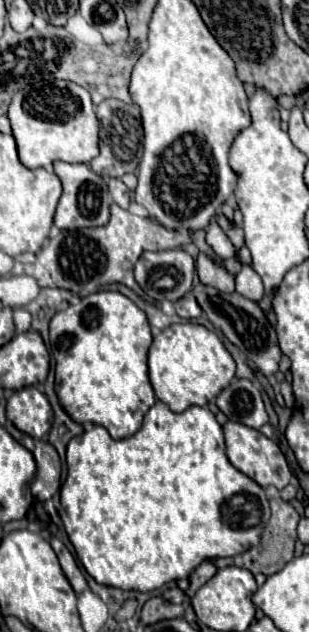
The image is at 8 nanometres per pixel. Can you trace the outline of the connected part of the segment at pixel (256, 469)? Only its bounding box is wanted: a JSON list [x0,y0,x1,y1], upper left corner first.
[224,421,292,489]

